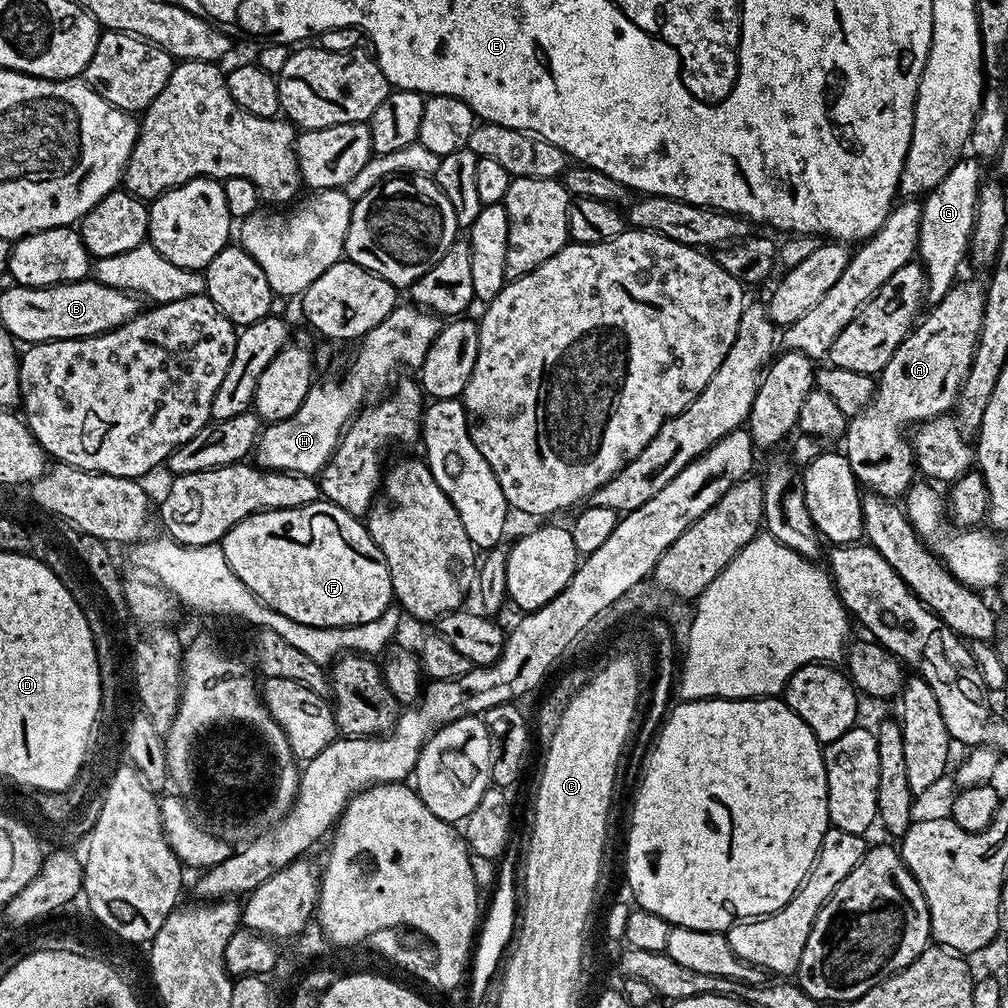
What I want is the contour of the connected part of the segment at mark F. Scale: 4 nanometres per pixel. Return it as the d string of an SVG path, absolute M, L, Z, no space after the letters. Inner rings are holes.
M317 498L311 504L303 504L297 508L265 508L263 512L255 512L242 522L238 522L227 534L224 535L222 547L226 554L226 562L230 562L230 570L249 588L252 593L265 604L273 608L278 614L293 619L294 622L304 623L312 627L352 627L358 623L374 622L393 603L392 583L390 582L390 570L388 563L384 561L384 555L378 550L378 546L370 538L367 527L357 517L351 516L346 510L342 510L336 504L328 500Z

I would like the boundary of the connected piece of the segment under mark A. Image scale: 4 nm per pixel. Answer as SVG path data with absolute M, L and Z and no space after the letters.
M983 283L953 284L952 289L942 298L942 302L932 304L930 308L932 313L925 320L923 317L900 343L898 350L894 350L890 362L886 362L884 369L878 373L876 392L872 395L870 403L858 415L849 419L848 432L850 437L852 436L852 452L850 451L852 469L856 479L868 492L876 492L885 499L896 502L912 487L918 469L914 463L906 428L904 432L904 424L915 426L922 420L943 416L955 405L956 396L960 393L960 387L966 378L980 337L985 291Z

